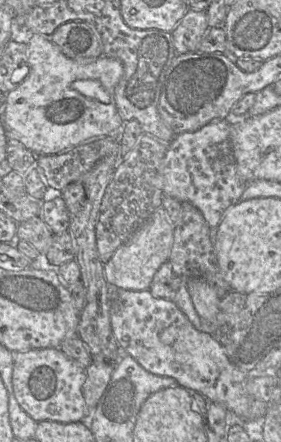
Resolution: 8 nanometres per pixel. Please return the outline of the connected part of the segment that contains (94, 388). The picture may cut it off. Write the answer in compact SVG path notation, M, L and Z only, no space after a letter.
M95 361L85 369L86 380L83 385L83 397L88 410L94 410L101 399L116 364Z

